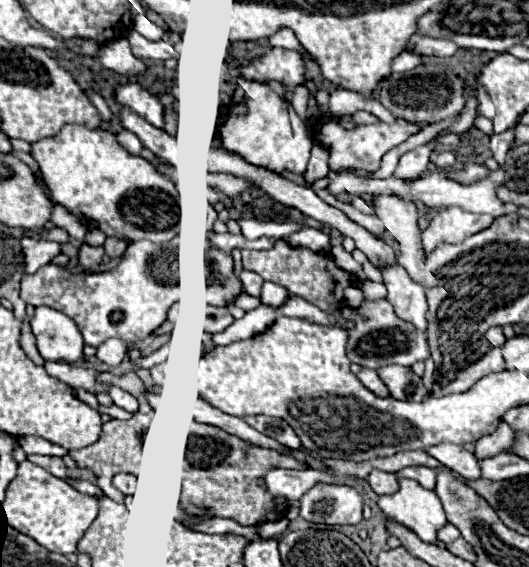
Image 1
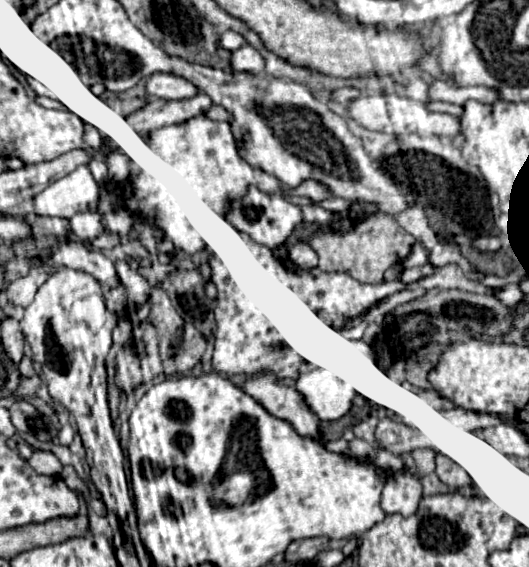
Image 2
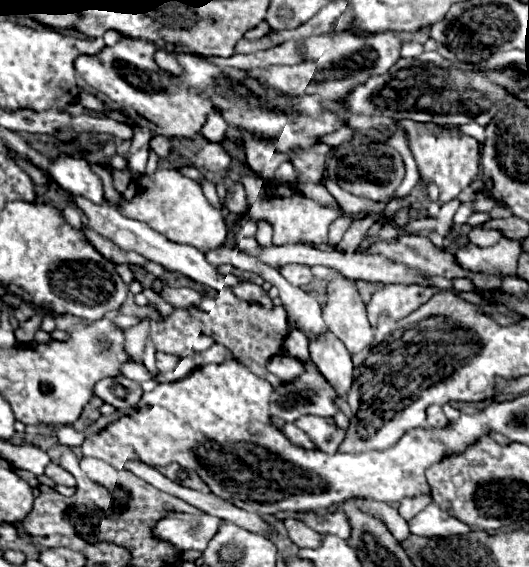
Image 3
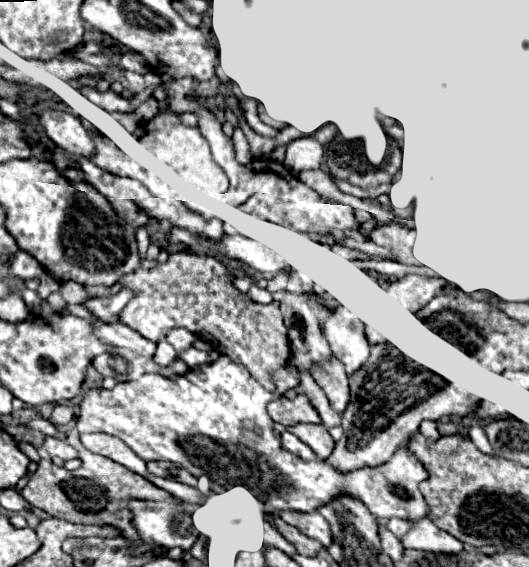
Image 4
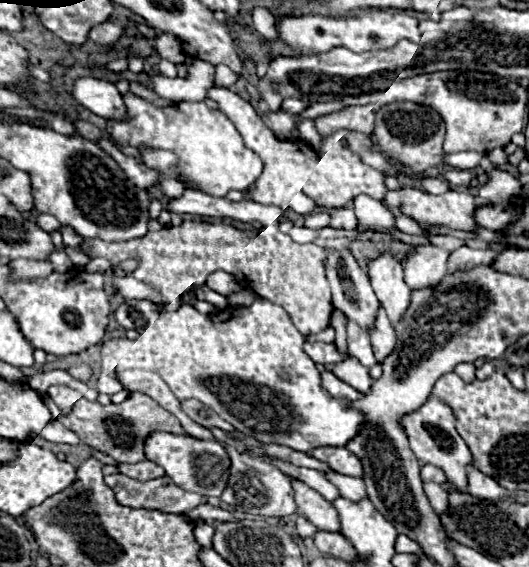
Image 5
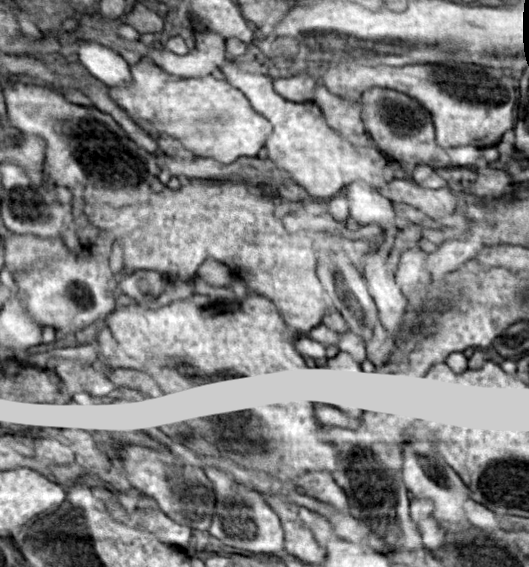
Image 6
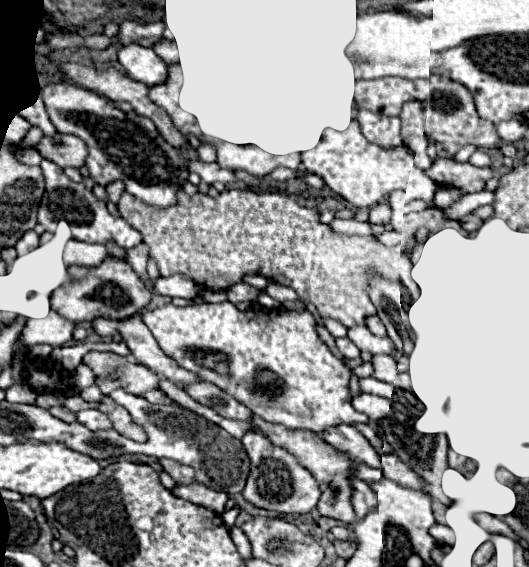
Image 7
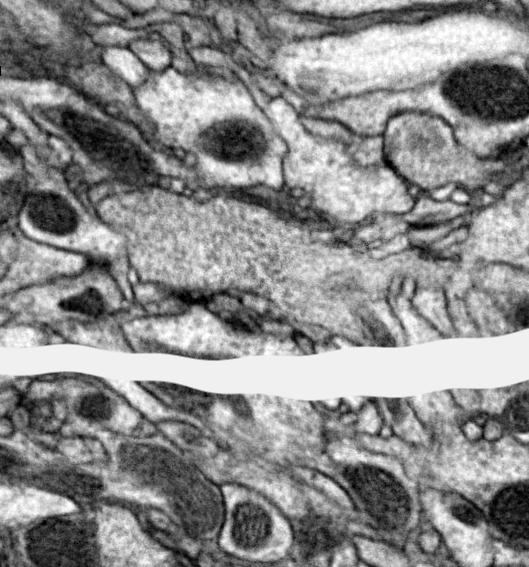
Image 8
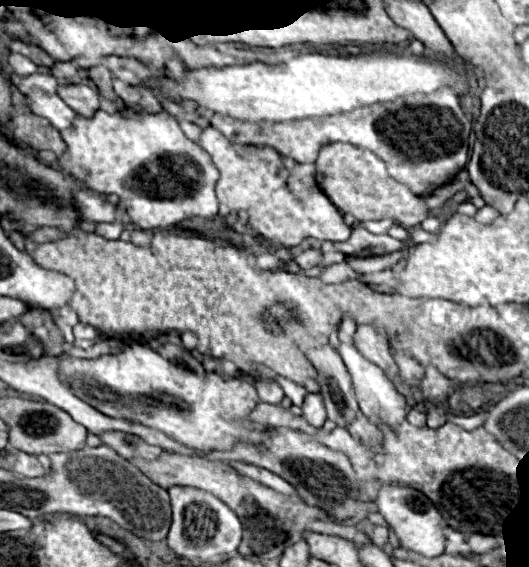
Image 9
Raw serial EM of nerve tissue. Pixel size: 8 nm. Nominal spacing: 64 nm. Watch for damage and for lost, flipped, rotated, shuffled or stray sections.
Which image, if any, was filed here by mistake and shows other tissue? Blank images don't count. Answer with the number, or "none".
2

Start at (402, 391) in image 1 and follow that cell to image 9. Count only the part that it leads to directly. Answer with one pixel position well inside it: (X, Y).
(315, 408)

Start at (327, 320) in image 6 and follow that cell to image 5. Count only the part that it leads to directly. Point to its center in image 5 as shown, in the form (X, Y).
(339, 322)

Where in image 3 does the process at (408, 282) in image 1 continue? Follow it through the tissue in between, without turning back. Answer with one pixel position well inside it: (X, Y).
(330, 354)

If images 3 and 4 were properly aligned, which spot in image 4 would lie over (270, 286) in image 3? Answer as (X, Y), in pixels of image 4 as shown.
(271, 292)

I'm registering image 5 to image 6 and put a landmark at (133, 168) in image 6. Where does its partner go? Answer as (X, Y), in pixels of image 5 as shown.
(122, 200)

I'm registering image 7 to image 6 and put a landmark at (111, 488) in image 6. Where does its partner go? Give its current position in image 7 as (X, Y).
(146, 460)

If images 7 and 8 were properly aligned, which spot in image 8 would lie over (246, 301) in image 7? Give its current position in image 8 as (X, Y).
(226, 311)

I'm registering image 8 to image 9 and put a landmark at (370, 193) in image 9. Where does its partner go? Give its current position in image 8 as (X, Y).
(436, 159)

